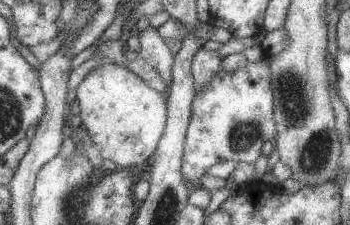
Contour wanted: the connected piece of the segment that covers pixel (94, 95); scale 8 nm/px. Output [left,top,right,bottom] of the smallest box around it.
[77,62,170,168]

